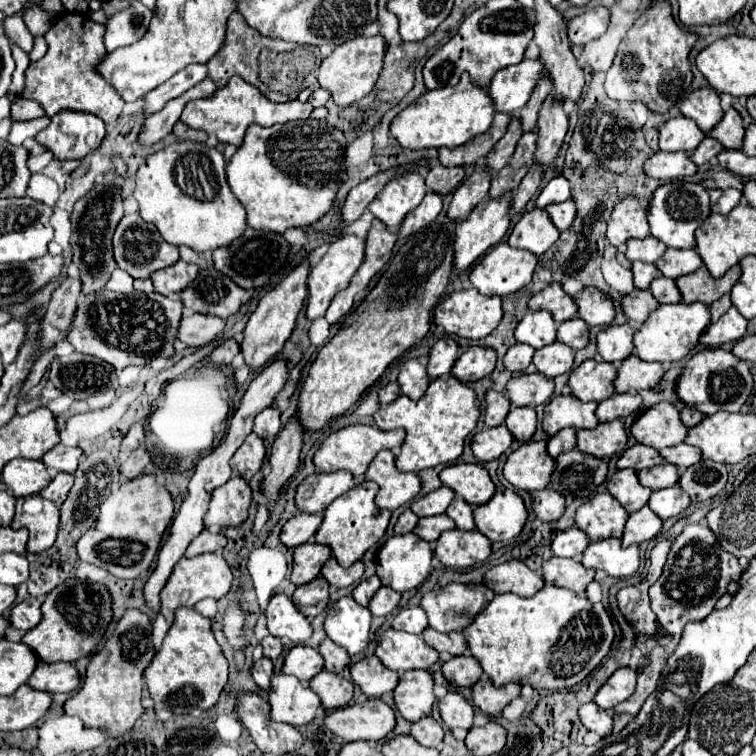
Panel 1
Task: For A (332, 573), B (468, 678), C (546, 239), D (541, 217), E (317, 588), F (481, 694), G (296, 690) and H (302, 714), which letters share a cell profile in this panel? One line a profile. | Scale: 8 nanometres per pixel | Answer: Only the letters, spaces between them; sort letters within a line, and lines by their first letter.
A
B
C D
E
F
G H

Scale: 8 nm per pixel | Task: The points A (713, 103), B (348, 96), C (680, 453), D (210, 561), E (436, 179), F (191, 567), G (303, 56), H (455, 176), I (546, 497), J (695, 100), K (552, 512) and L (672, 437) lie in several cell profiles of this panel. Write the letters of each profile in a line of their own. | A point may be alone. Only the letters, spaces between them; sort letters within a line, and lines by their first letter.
A J
B
C
D F
E H
G
I K
L

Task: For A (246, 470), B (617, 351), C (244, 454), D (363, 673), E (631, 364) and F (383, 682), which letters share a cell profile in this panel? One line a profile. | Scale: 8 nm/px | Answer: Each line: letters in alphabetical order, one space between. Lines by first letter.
A C
B
D F
E

